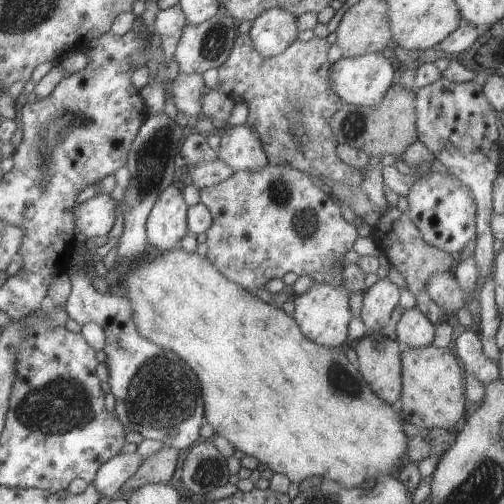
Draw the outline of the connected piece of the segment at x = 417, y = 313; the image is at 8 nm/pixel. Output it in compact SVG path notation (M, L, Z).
M416 307L402 314L396 336L404 347L423 347L433 344L435 324Z

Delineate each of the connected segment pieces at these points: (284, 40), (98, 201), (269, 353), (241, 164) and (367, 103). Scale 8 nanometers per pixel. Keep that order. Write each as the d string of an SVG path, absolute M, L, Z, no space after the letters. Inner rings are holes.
M274 7L254 19L249 35L262 56L275 57L298 40L299 32L297 16Z
M100 193L86 200L78 210L77 226L87 238L107 234L116 222L116 202L110 194Z
M182 246L169 251L148 254L147 259L134 264L127 275L128 278L124 280L122 288L124 288L124 297L134 306L137 330L150 342L175 352L186 364L190 364L190 368L196 372L196 376L202 382L201 391L204 392L203 398L206 402L206 420L213 426L216 434L222 434L231 445L234 444L235 448L246 455L256 457L259 462L266 463L274 472L288 476L292 482L302 482L308 476L324 476L328 480L340 482L342 486L346 484L346 488L360 484L362 478L376 479L384 473L398 475L399 471L406 466L407 436L405 430L402 430L404 420L400 412L396 412L391 404L384 402L373 393L358 370L358 366L348 361L345 348L328 348L307 339L294 317L287 315L274 304L265 303L247 288L228 280L206 256L188 252Z
M248 124L222 128L218 156L236 171L258 170L268 163L261 138Z
M368 53L355 57L340 57L331 65L330 82L334 92L345 102L365 107L375 107L382 102L386 91L394 82L394 67L382 53Z

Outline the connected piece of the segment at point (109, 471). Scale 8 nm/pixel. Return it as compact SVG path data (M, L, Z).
M118 453L116 457L112 457L101 466L100 472L94 479L94 484L102 497L111 497L115 492L118 492L120 487L132 478L138 468L142 466L145 458L136 453Z

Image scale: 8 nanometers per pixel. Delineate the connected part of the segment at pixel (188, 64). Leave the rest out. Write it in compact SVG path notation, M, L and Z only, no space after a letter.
M224 5L218 9L213 17L204 22L197 25L186 24L175 52L179 74L200 73L202 75L209 68L218 68L224 64L230 51L234 48L237 36L240 34L238 26L237 20L230 16L230 12Z

